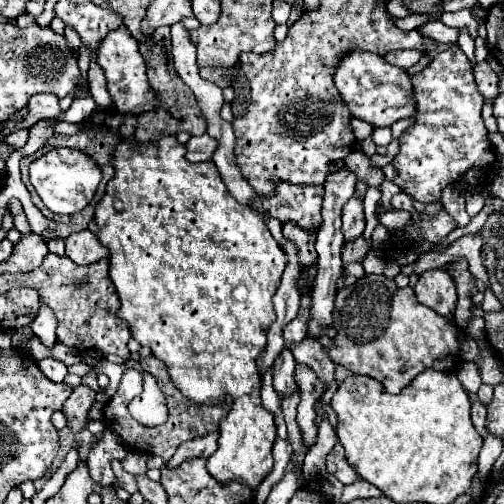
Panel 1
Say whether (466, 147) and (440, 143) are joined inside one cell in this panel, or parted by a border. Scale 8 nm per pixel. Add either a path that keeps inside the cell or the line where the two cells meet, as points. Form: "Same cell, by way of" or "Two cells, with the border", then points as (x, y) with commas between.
Same cell, by way of (453, 147)

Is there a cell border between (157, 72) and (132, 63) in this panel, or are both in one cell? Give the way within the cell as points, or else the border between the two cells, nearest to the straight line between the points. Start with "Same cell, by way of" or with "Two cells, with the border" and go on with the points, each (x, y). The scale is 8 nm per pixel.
Two cells, with the border (135, 117), (155, 111), (159, 105), (157, 93), (152, 89), (147, 76), (147, 65), (140, 53), (139, 43)

